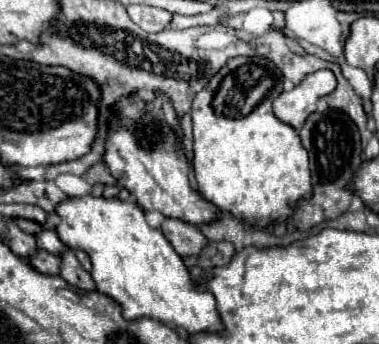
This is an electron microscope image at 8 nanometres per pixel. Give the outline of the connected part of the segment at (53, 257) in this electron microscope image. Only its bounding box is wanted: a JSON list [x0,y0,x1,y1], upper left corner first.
[29,250,61,274]

